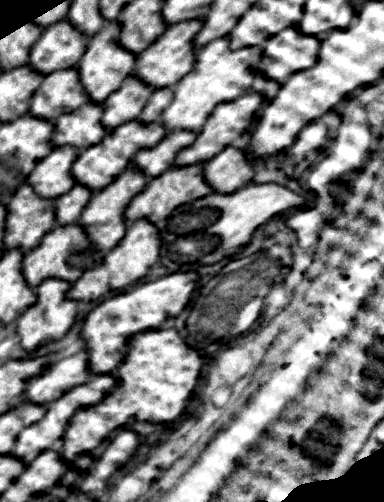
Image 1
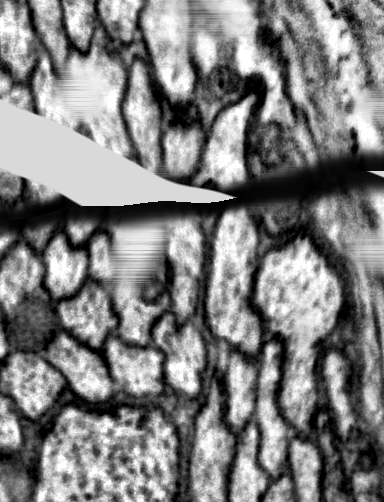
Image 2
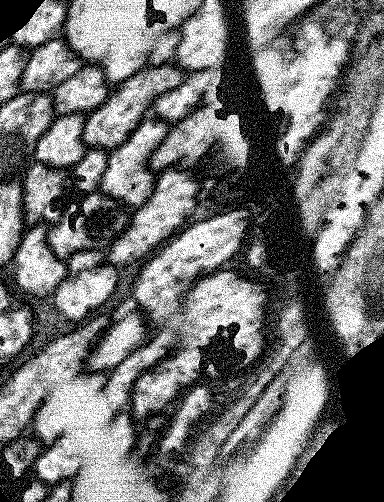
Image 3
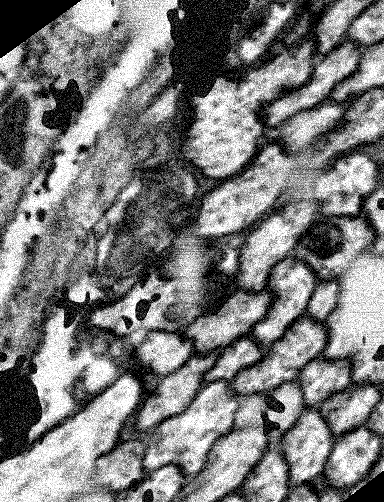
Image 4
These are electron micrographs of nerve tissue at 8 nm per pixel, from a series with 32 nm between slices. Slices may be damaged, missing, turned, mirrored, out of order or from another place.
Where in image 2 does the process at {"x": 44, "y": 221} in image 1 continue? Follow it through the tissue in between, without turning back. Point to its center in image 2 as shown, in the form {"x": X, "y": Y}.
{"x": 87, "y": 314}

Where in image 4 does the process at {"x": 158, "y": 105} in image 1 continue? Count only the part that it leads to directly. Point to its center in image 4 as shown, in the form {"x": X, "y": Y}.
{"x": 249, "y": 406}

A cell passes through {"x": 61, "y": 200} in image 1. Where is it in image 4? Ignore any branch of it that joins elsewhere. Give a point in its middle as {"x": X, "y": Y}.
{"x": 328, "y": 294}

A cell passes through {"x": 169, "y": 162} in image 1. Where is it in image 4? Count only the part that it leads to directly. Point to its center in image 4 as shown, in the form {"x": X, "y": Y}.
{"x": 244, "y": 352}

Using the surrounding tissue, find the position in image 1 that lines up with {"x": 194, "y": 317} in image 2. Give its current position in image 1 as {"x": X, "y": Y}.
{"x": 86, "y": 302}

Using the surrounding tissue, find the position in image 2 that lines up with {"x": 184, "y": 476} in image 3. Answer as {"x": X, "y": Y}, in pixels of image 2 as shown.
{"x": 378, "y": 440}

